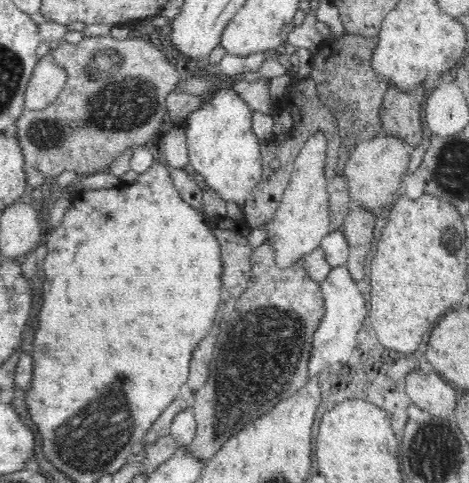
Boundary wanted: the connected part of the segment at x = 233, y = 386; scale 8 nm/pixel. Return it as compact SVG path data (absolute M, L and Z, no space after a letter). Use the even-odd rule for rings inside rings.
M266 240L253 248L253 264L247 288L238 296L230 319L225 321L210 359L209 378L202 391L197 391L191 404L197 429L187 451L200 461L211 457L254 420L269 412L278 402L294 395L295 391L312 379L307 373L307 361L311 352L311 341L324 313L323 297L319 283L312 281L305 272L303 259L294 265L280 269L274 261L273 247Z

